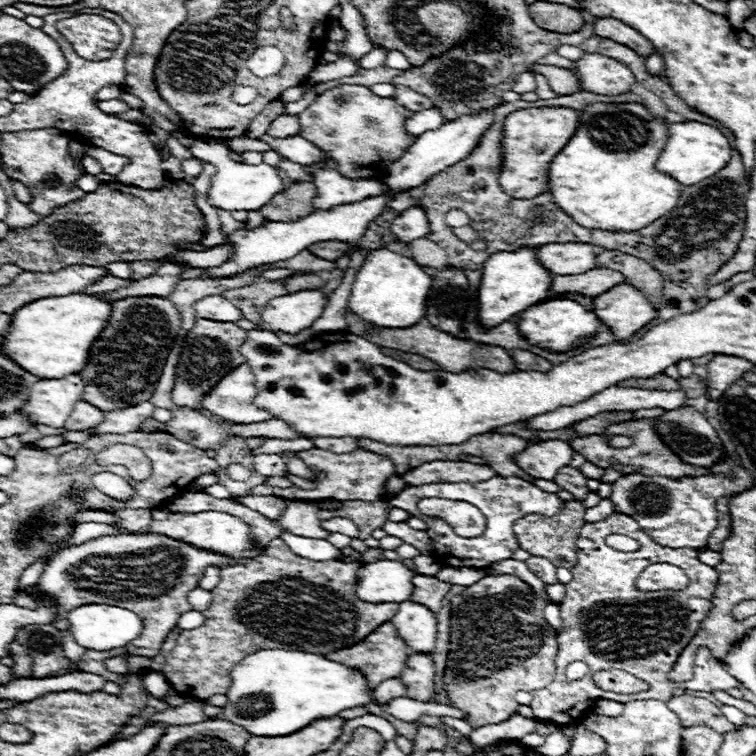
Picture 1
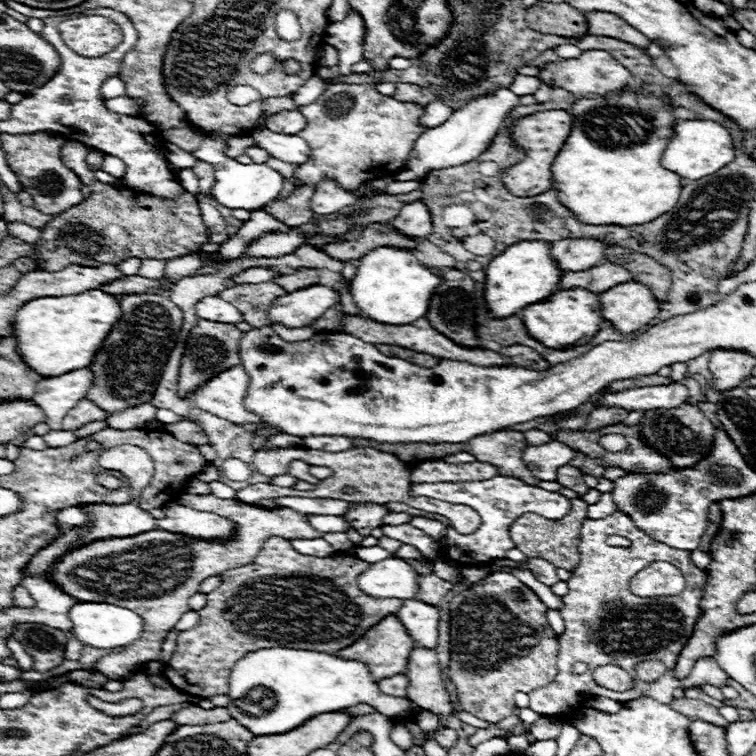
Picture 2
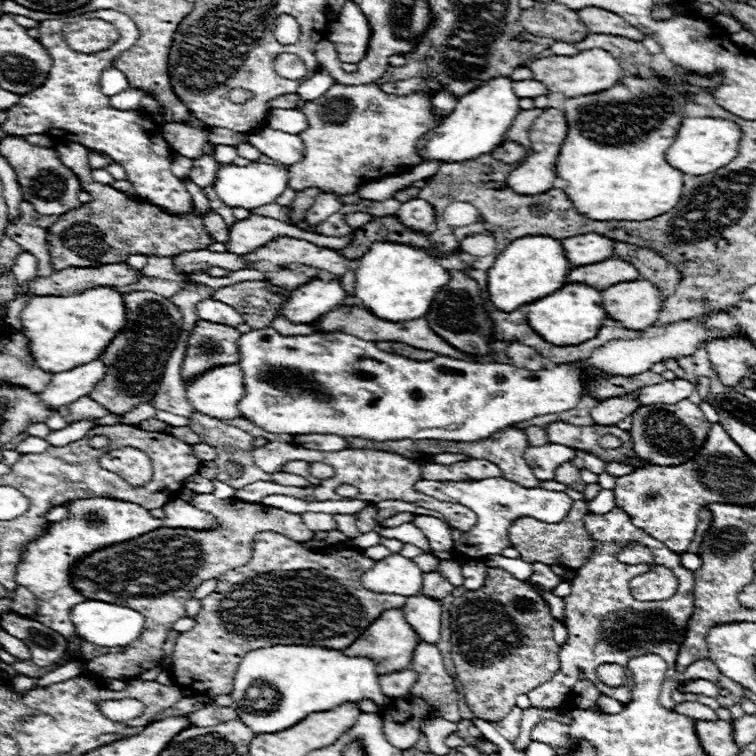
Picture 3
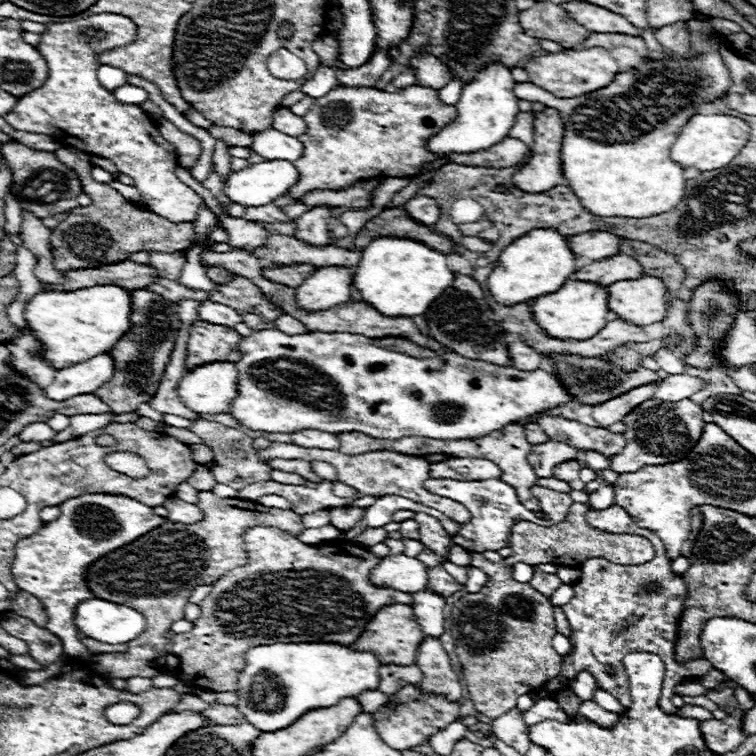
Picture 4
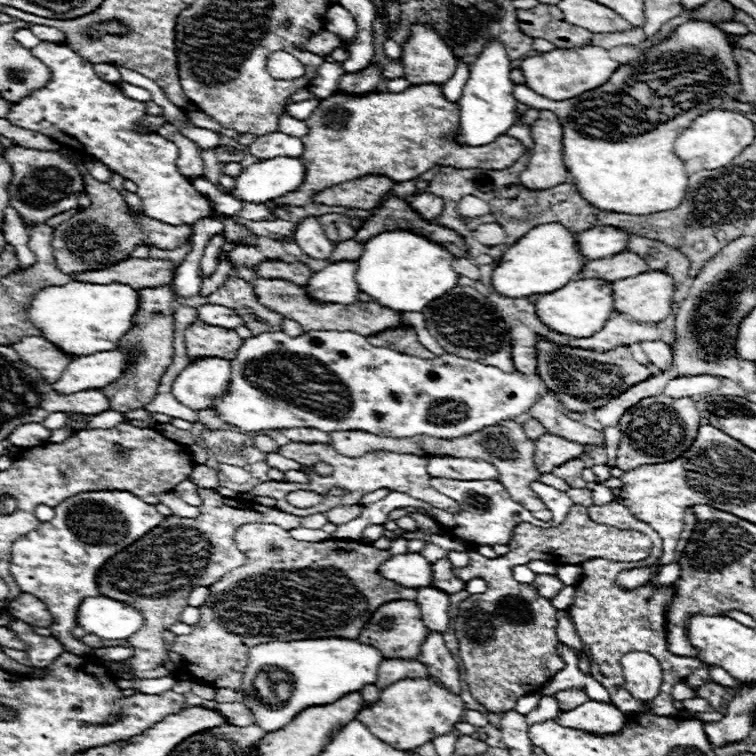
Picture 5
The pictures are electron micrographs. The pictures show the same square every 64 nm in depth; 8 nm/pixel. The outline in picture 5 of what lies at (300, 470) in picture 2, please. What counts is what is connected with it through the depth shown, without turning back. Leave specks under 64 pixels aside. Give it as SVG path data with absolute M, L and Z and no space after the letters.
M268 454L268 464L270 464L270 468L276 468L276 470L280 470L280 472L288 472L288 470L302 470L302 466L300 464L296 464L296 460L288 460L288 458L284 458L284 456L280 456L280 454Z

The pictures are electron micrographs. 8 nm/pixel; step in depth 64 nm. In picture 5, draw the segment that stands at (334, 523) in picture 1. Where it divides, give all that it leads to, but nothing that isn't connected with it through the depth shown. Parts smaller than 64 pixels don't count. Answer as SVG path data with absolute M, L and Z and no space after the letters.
M312 514L312 516L302 518L304 528L322 528L324 524L328 524L328 518L322 516L322 514Z

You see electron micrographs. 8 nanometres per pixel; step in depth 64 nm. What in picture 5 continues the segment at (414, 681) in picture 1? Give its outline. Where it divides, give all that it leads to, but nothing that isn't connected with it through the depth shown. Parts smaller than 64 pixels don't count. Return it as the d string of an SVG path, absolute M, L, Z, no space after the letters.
M430 632L420 648L420 662L428 668L428 678L436 680L440 686L448 688L450 692L460 694L460 674L458 662L454 660L452 652L446 648L442 634Z

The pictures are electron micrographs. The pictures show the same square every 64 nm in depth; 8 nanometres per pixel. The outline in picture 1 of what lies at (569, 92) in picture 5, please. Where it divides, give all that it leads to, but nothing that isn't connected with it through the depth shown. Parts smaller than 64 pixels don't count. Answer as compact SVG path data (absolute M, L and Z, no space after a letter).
M584 54L584 58L576 60L574 72L580 76L582 88L594 94L626 94L630 86L636 82L634 74L620 62L602 56L602 54Z

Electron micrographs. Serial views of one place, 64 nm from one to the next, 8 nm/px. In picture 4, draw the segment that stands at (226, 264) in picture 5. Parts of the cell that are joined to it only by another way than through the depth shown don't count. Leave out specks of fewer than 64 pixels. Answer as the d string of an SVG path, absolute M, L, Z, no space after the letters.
M210 267L207 269L207 276L216 284L224 285L232 280L234 274L220 267Z

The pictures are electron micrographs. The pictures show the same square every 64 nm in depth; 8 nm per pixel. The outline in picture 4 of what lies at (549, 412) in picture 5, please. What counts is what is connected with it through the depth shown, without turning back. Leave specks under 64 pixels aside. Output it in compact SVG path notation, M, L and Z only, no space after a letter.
M560 416L540 418L538 424L550 440L560 440L580 450L594 450L608 458L616 456L626 444L624 434L614 434L608 428L584 426L584 424L578 424L574 420L566 420Z

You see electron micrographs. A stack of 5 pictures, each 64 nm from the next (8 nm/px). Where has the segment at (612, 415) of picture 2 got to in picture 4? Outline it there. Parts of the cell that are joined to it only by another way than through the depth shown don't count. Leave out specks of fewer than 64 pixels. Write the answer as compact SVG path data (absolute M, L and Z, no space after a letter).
M660 382L632 388L630 392L618 396L618 398L612 398L612 400L608 400L608 402L604 402L604 404L594 406L594 410L592 410L594 420L596 420L600 426L604 426L604 428L606 428L606 426L612 426L612 424L616 424L616 422L620 422L620 420L624 420L624 416L626 416L632 408L636 408L636 406L642 404L644 400L652 398L652 394L654 394L654 390L656 390L658 384L660 384Z

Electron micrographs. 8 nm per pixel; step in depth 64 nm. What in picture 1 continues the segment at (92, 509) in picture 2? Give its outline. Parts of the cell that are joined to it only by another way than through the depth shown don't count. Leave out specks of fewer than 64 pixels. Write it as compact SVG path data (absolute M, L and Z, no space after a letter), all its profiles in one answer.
M124 508L124 510L116 510L116 514L122 518L122 522L118 522L116 526L126 528L126 530L134 530L134 532L146 530L150 526L150 522L152 522L152 512L148 508L144 508L144 510L128 510L128 508Z

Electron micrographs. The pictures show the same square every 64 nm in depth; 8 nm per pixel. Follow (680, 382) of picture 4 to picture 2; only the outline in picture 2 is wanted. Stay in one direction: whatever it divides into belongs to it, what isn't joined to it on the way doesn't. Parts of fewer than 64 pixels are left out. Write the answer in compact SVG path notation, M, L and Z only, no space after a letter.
M670 384L670 386L644 386L644 388L632 388L622 392L604 392L598 398L600 404L616 404L618 408L634 410L648 410L648 408L674 408L688 400L688 388L682 384Z

